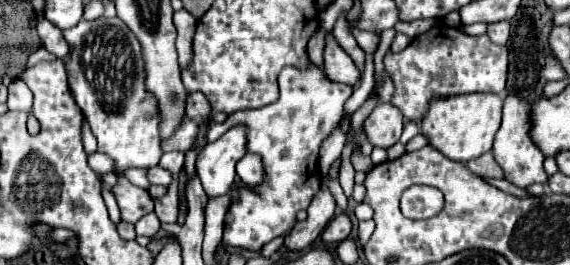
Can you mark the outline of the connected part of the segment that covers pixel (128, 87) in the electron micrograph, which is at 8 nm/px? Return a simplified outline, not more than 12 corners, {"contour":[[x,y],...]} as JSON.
{"contour":[[120,18],[80,20],[72,96],[114,160],[122,220],[154,211],[128,168],[162,156],[140,42]]}

